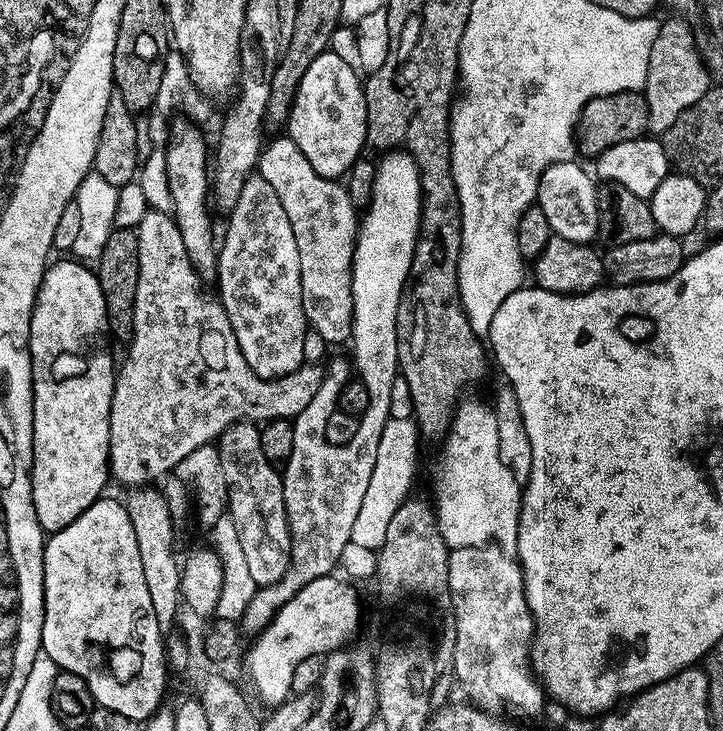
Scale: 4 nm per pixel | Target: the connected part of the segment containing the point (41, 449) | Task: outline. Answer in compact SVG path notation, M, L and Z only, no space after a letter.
M67 258L49 263L44 270L44 277L40 283L40 289L36 295L36 301L32 307L32 317L30 318L30 338L26 349L32 358L32 401L34 402L34 430L32 431L32 467L30 469L30 479L32 482L32 501L36 517L40 527L45 533L51 534L70 526L74 518L78 518L89 508L95 500L101 499L103 490L110 484L110 473L108 470L108 447L110 446L110 402L112 401L112 391L116 385L117 369L112 368L112 352L108 349L110 332L108 327L108 311L106 302L102 298L102 286L100 279L96 277L95 271L87 263L75 258Z

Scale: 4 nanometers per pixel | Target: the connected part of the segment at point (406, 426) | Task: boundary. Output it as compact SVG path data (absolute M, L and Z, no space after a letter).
M388 419L384 423L382 438L378 442L378 462L374 462L374 474L370 474L370 486L366 486L366 498L362 498L362 506L358 509L358 518L354 518L354 530L351 541L368 548L379 550L386 538L386 526L390 526L390 518L394 518L394 510L409 499L412 479L416 476L416 455L420 452L422 437L412 420Z

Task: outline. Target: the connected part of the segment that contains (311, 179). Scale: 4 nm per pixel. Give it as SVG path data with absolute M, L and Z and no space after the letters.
M271 139L260 154L258 175L266 178L290 218L294 242L298 242L298 266L302 278L302 306L308 327L322 334L325 345L340 344L352 338L352 259L356 245L358 208L347 187L327 180L298 150L292 139Z

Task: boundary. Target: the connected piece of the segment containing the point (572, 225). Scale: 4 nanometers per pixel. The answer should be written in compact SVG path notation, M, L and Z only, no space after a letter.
M570 159L551 164L541 174L536 206L542 210L542 214L546 214L546 222L550 222L555 235L570 242L591 245L596 240L598 230L598 184L589 169L588 173L576 163L575 159Z

